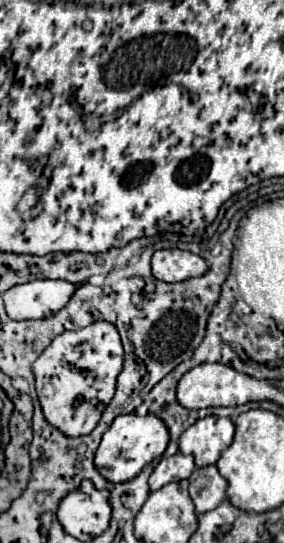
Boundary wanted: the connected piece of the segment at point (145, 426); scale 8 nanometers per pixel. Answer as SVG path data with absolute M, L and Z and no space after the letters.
M152 413L118 415L114 419L114 423L110 425L110 429L104 433L102 443L96 451L94 463L104 479L110 479L112 483L130 481L130 479L134 479L134 475L138 475L142 471L144 465L148 465L152 459L160 457L166 451L168 441L170 441L170 431L160 417L156 417Z

